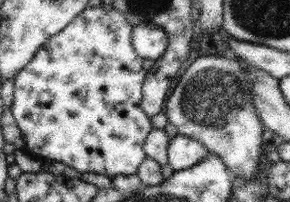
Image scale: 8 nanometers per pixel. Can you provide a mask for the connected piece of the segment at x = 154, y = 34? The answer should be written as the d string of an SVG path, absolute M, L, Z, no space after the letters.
M141 23L132 29L131 43L139 57L158 60L167 47L167 36L157 25Z

